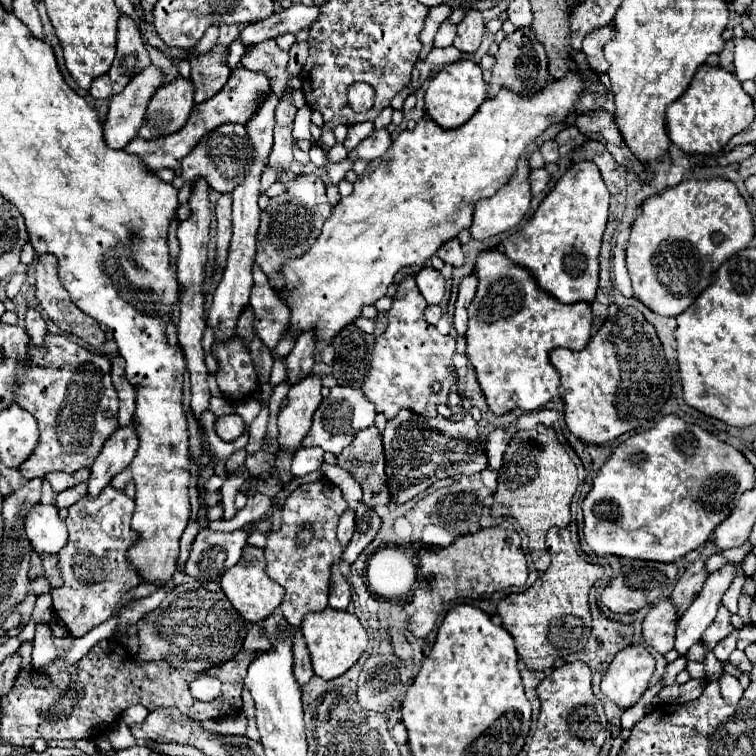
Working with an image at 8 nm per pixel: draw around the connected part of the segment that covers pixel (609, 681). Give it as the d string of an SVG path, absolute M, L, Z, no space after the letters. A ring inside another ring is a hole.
M628 646L610 662L600 690L622 710L634 706L646 692L654 674L654 658L644 646Z

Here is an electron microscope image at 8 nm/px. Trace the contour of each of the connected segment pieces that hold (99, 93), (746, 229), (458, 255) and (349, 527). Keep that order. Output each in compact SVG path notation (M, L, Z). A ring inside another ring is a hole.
M108 74L98 76L98 78L92 82L90 94L92 94L94 98L110 98L110 96L112 96L112 82L110 82L110 76L108 76Z
M724 178L710 180L686 180L678 186L666 188L644 200L640 216L632 224L626 250L626 266L632 278L634 296L644 302L650 310L662 316L678 316L684 312L700 292L710 284L712 274L720 268L724 260L742 248L748 248L754 236L754 218L740 196L734 182Z
M456 238L444 242L438 250L438 258L442 258L444 262L448 262L452 266L462 266L464 264L464 252L460 248L460 242Z
M346 510L342 516L340 516L340 522L338 522L338 542L342 546L346 546L352 538L352 532L354 532L354 510Z

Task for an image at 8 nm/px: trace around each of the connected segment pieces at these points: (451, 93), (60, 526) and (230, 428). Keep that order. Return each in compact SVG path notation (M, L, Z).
M458 60L438 70L438 74L430 80L424 102L426 112L434 122L444 128L458 128L468 122L480 104L486 100L486 82L482 80L482 70L472 60Z
M34 504L24 516L24 528L34 552L58 554L68 540L66 524L58 518L56 506Z
M230 414L230 416L220 416L214 422L216 434L224 440L224 442L232 442L236 440L242 432L244 432L244 422L238 414Z

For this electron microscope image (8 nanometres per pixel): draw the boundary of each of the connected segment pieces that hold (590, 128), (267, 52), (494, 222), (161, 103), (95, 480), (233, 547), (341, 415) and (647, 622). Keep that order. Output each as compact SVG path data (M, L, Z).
M604 110L594 112L594 114L580 114L576 116L574 126L590 140L604 142L608 150L612 152L612 156L616 158L616 162L620 162L622 166L638 164L636 158L628 154L628 148L624 148L624 140L620 138L620 132L616 132L616 126L612 126L612 114Z
M264 40L252 48L248 48L242 56L242 66L248 70L262 70L274 82L274 94L282 96L284 88L290 84L294 90L300 88L300 78L290 76L286 72L288 52L282 52L274 40Z
M524 158L508 186L500 188L500 192L492 198L476 202L474 222L470 226L470 234L474 240L486 240L494 234L506 232L524 218L532 200L528 176L528 160Z
M176 78L164 84L152 96L144 122L140 126L140 138L162 138L184 128L194 108L194 86L190 80Z
M134 424L122 426L104 442L100 456L92 466L92 474L88 480L88 494L100 494L100 490L118 474L122 472L134 458L138 450L138 432Z
M202 530L192 542L190 558L184 564L184 572L200 582L206 580L218 582L222 574L240 560L242 548L246 546L246 538L248 538L246 530L234 532Z
M334 386L332 392L322 400L318 410L314 412L312 428L306 434L306 438L302 440L302 446L306 446L306 448L308 446L320 446L324 452L340 454L352 442L356 432L374 424L374 418L376 418L376 408L360 388Z
M658 602L642 622L642 638L660 654L666 654L674 646L674 630L676 630L676 608L672 602Z

